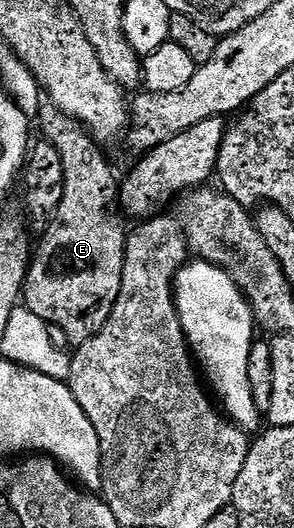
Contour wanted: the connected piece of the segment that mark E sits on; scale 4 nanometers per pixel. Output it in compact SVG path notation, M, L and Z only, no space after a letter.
M46 94L40 96L40 108L37 109L35 122L40 122L43 142L54 145L62 156L62 201L56 214L43 228L44 236L38 239L34 254L28 265L28 276L22 292L23 306L30 309L42 321L57 327L61 336L69 339L72 345L90 341L106 325L114 305L118 301L118 293L122 289L124 262L126 261L126 245L129 232L124 231L125 220L111 211L118 203L118 178L112 172L108 159L104 156L105 148L97 143L91 131L78 122L70 113L64 113Z

